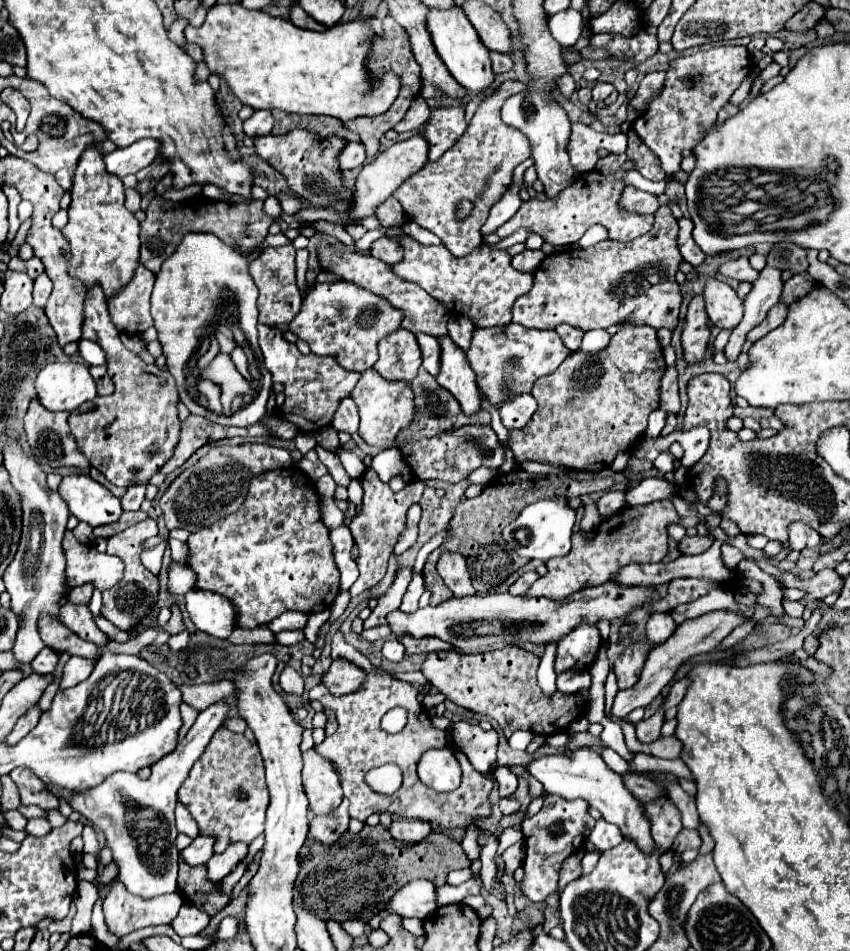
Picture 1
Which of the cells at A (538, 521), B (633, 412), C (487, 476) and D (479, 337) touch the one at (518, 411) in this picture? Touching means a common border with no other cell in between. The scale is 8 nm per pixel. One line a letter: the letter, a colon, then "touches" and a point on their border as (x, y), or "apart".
A: apart
B: touches (531, 416)
C: apart
D: touches (512, 395)

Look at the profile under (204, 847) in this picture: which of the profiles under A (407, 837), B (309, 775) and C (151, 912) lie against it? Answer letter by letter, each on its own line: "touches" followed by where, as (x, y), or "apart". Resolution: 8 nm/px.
A: apart
B: apart
C: apart

